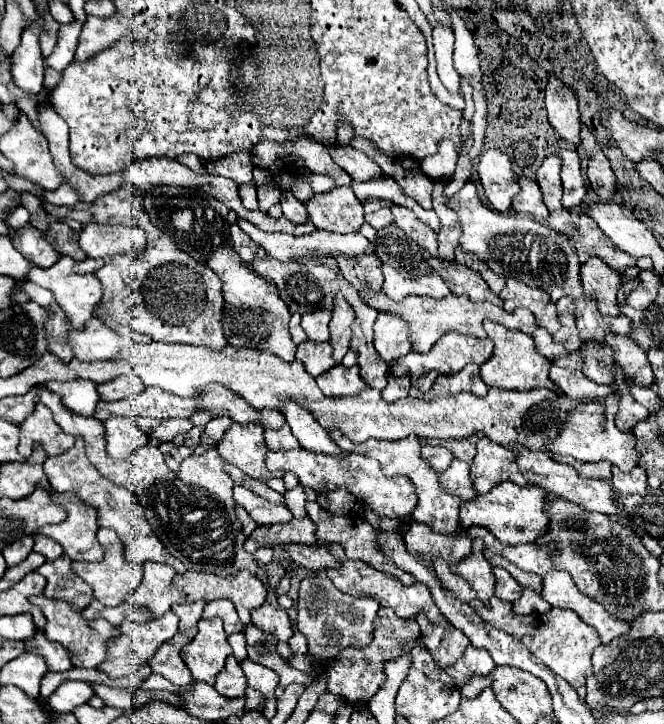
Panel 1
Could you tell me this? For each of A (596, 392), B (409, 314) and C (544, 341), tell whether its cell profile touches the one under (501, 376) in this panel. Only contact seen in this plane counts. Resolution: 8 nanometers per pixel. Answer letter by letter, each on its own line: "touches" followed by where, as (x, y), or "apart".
A: touches (551, 378)
B: touches (501, 325)
C: touches (537, 348)

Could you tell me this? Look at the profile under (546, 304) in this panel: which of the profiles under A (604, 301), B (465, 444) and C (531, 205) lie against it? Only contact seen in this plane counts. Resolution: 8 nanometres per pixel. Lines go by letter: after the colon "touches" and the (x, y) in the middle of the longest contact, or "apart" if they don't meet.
A: apart
B: apart
C: apart

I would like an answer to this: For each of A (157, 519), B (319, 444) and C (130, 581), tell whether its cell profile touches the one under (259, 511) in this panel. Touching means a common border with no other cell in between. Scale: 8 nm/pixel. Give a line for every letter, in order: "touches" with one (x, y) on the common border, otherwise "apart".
A: touches (232, 496)
B: apart
C: apart

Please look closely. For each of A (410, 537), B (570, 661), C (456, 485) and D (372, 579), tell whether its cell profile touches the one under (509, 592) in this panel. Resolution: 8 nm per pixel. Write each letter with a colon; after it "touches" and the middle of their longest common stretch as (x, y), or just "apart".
A: apart
B: touches (503, 600)
C: apart
D: apart

